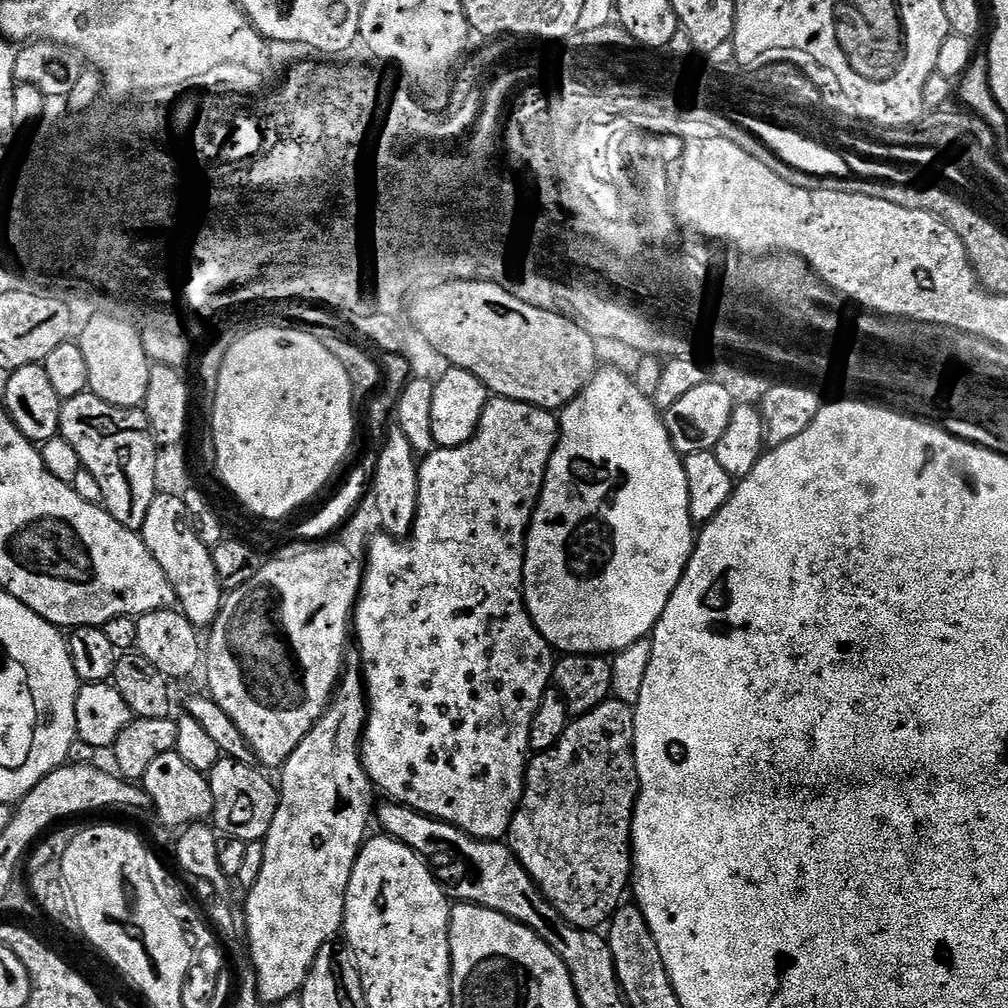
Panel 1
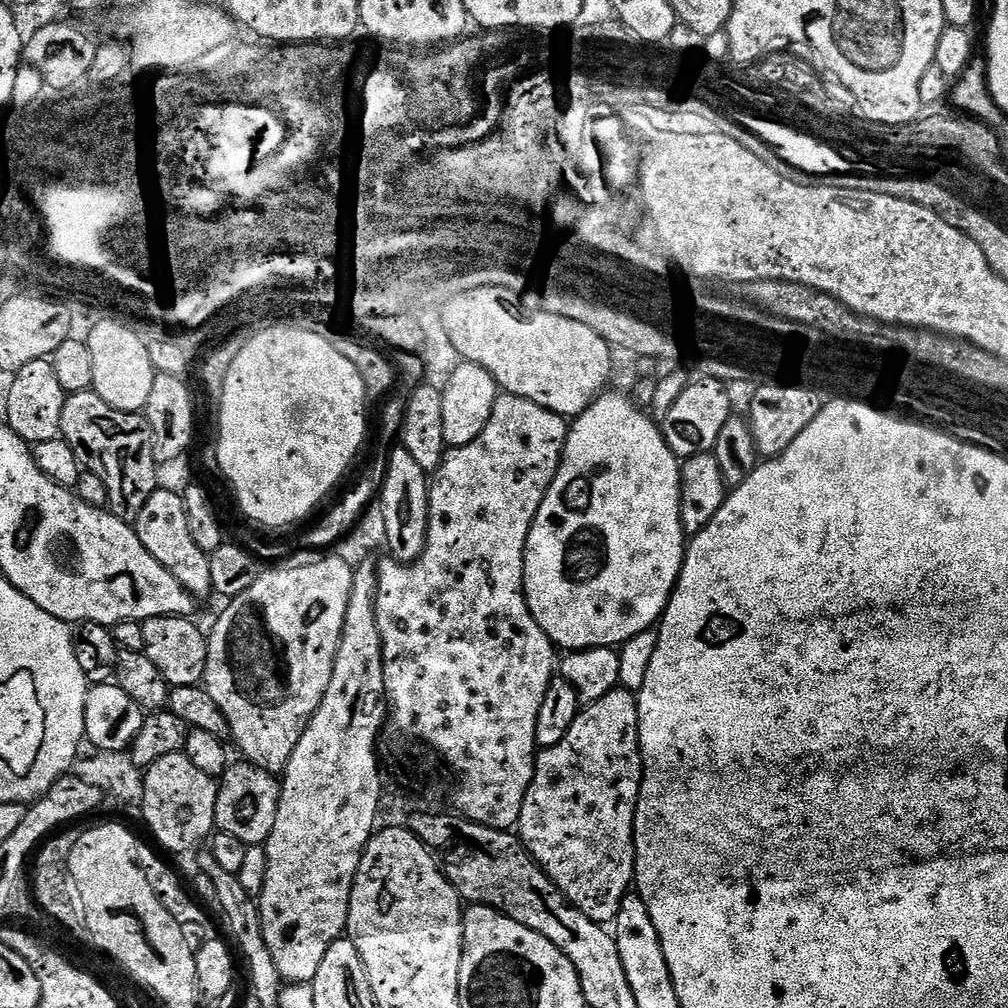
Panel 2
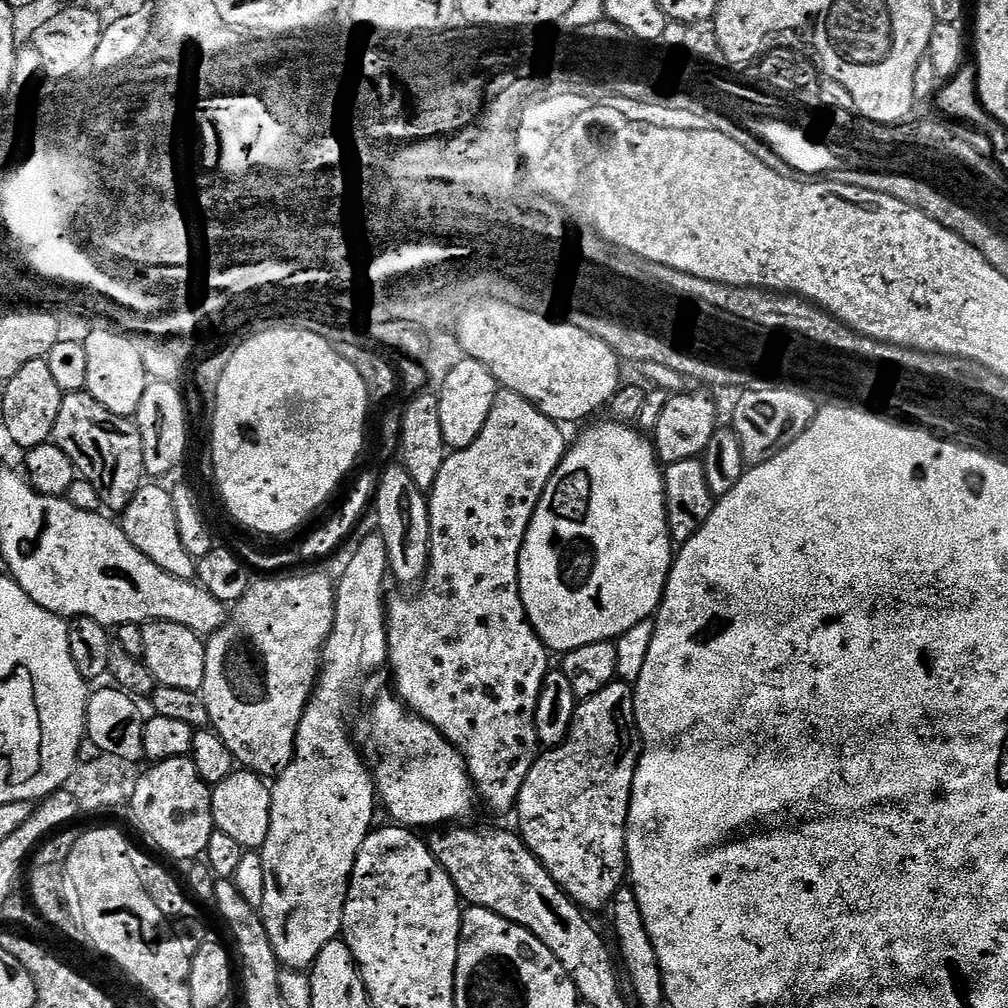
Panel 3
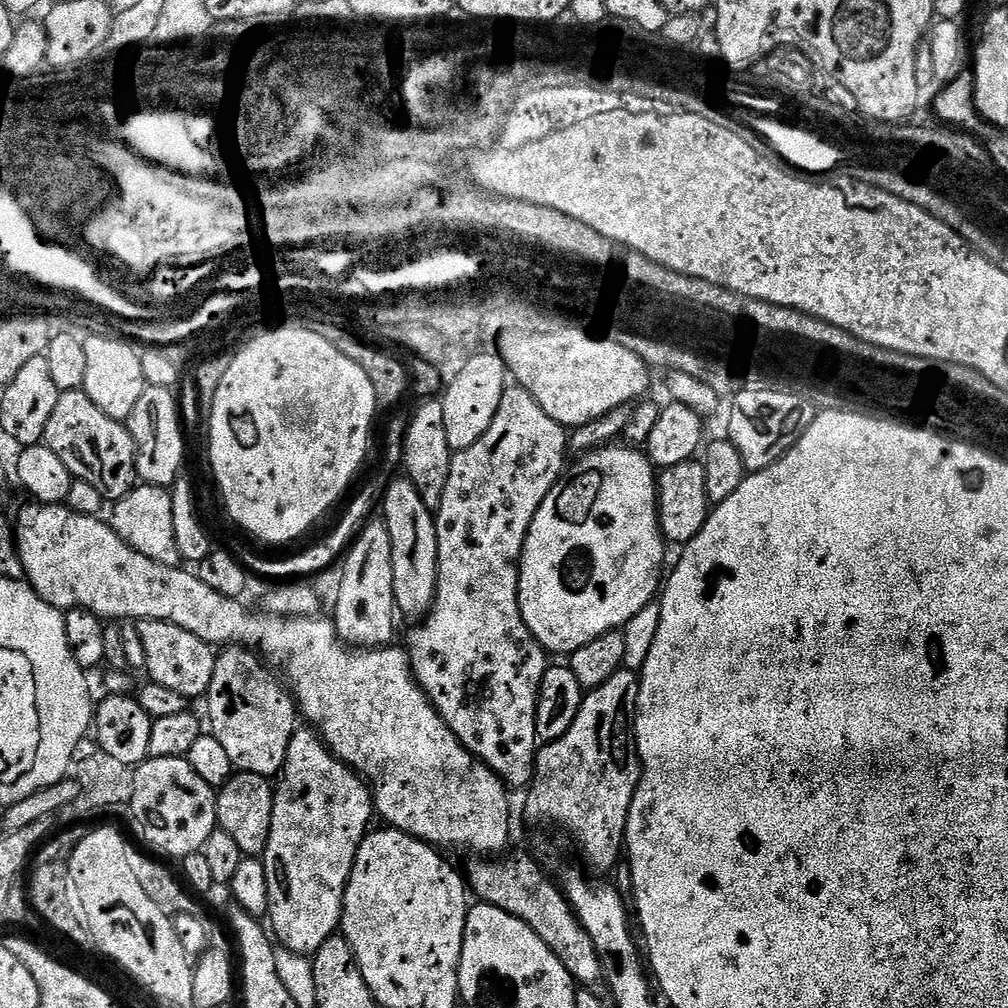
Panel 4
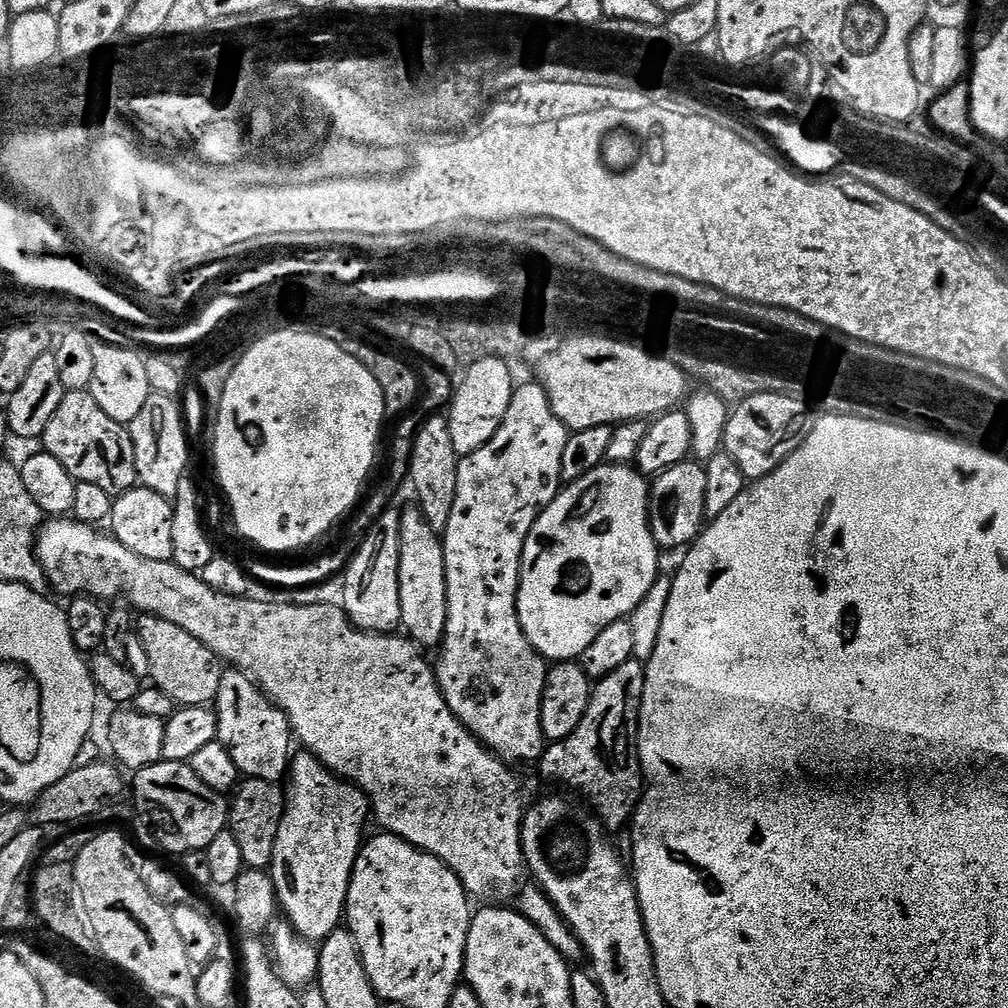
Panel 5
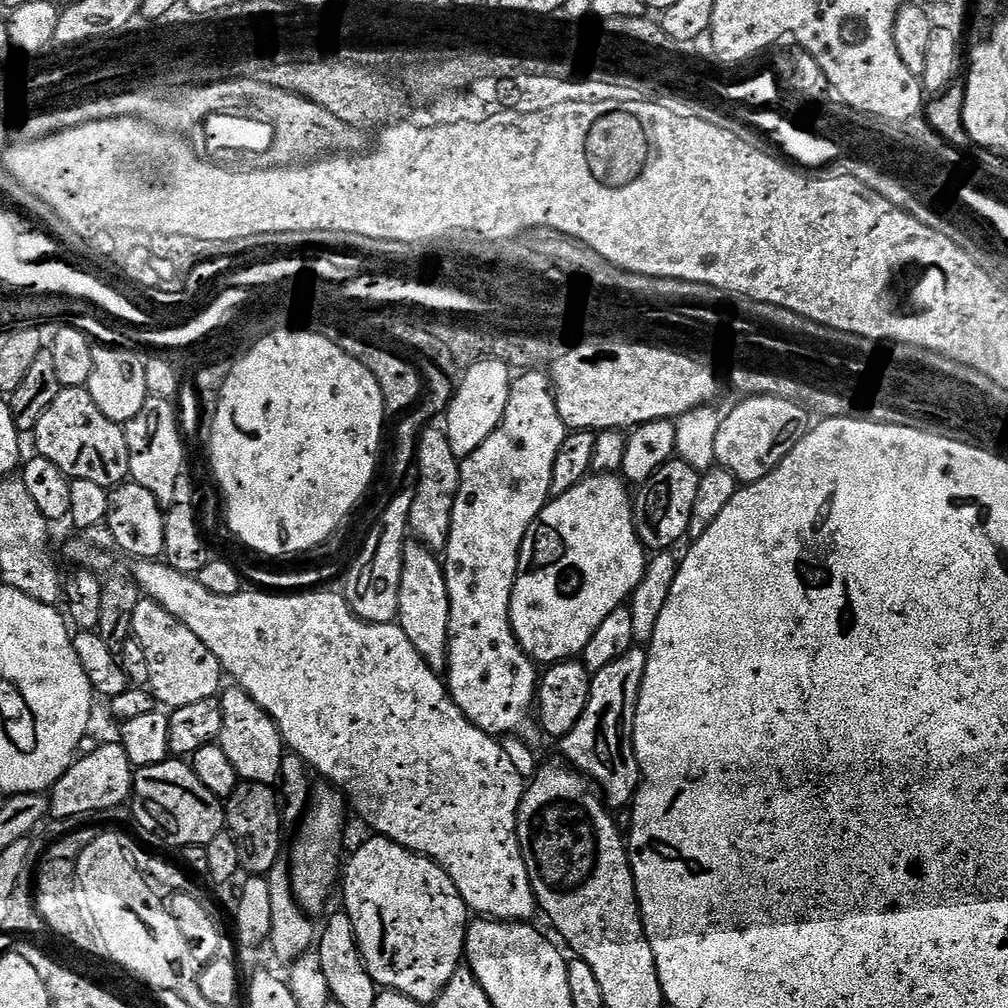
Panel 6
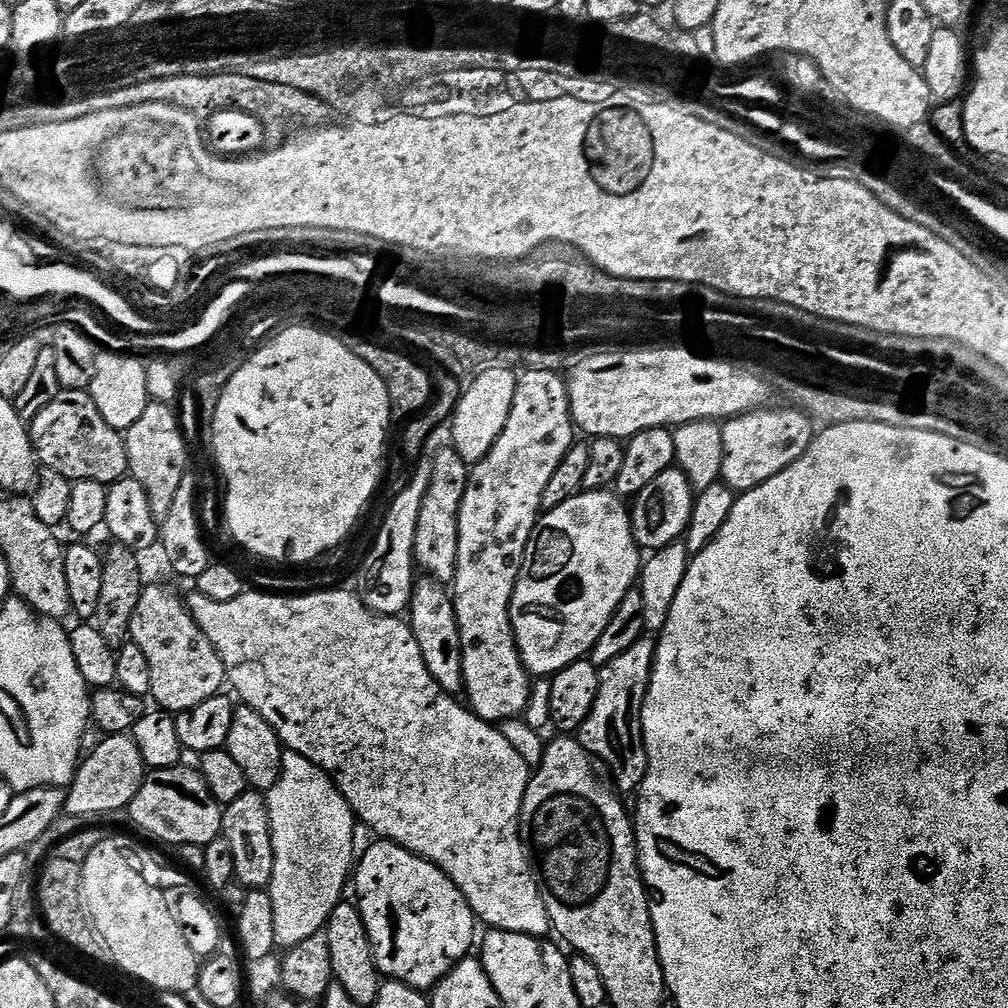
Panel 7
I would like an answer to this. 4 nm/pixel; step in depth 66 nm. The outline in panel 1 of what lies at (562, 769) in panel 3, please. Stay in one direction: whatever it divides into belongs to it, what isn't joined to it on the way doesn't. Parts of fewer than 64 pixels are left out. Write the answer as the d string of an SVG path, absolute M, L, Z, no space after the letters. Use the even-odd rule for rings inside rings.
M609 698L607 700L602 701L600 705L597 706L594 710L590 710L585 716L575 717L569 723L568 728L562 734L562 738L557 742L555 748L548 748L544 752L535 753L528 761L528 770L524 778L524 797L520 799L520 806L517 808L516 813L514 814L514 818L512 819L512 825L508 828L508 835L506 837L507 843L510 845L512 849L512 853L518 857L518 859L522 862L522 866L528 871L530 874L530 878L540 889L542 890L542 894L544 897L550 901L554 905L557 910L562 914L562 918L566 918L566 922L570 922L574 925L575 928L583 928L585 930L596 930L602 926L607 925L609 920L612 919L614 911L619 908L622 904L622 899L620 899L620 895L623 894L624 888L629 887L630 881L632 879L632 816L636 813L636 795L640 792L640 783L638 782L638 774L636 773L636 751L632 748L634 746L634 718L636 717L636 713L634 711L633 705L627 704L626 702L622 702L621 700L617 700L615 698Z

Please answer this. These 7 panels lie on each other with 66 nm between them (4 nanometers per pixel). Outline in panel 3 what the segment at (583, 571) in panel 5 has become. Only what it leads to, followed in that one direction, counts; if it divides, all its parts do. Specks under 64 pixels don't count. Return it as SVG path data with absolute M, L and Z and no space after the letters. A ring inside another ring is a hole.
M609 418L604 422L605 424L596 424L593 428L586 429L573 444L571 441L558 470L550 478L550 482L534 510L532 521L524 535L524 545L520 551L518 582L520 583L520 597L524 603L528 621L532 623L532 629L543 640L545 648L553 653L557 652L557 654L578 650L578 646L590 646L590 642L602 642L603 640L615 642L622 634L626 634L626 630L638 626L638 622L652 620L664 597L664 587L668 581L668 575L672 572L674 541L668 529L668 507L664 497L664 468L660 457L656 455L653 441L643 431L628 424L616 423L615 420Z

